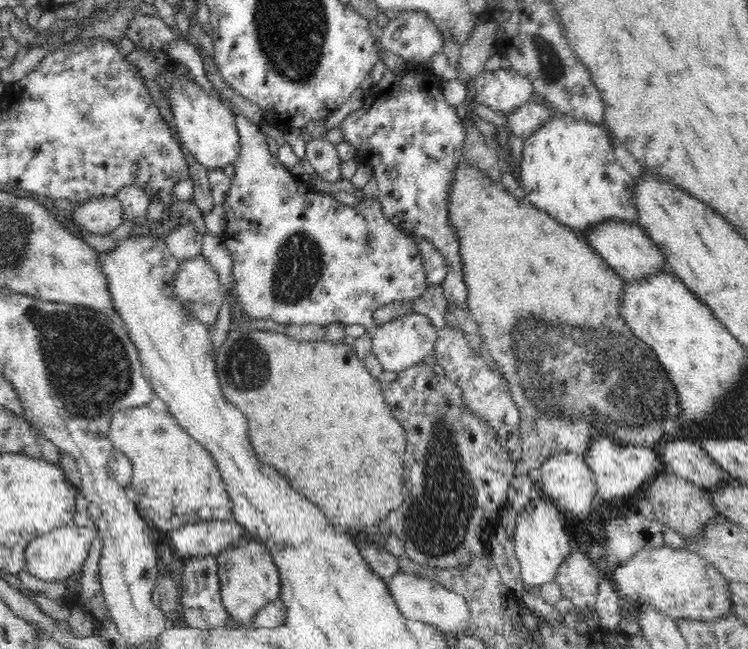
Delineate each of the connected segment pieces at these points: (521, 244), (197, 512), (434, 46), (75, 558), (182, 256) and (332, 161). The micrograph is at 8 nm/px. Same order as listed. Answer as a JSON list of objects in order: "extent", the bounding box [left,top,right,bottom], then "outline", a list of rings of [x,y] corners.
[{"extent":[449,160,687,468],"outline":[[[464,160],[455,166],[455,173],[449,191],[450,227],[458,235],[459,255],[464,265],[467,306],[469,306],[469,310],[478,325],[477,334],[481,337],[488,354],[493,357],[503,377],[507,380],[512,399],[514,399],[520,411],[521,421],[518,427],[521,443],[524,446],[524,450],[521,452],[524,466],[540,468],[552,451],[576,453],[584,456],[588,450],[588,440],[582,440],[582,434],[586,434],[586,432],[574,432],[569,426],[572,422],[579,420],[582,414],[593,414],[594,411],[599,419],[594,418],[592,424],[590,424],[590,438],[592,438],[592,434],[598,434],[598,430],[594,430],[594,428],[600,428],[600,426],[596,426],[596,424],[606,422],[606,420],[612,420],[612,422],[620,424],[620,445],[640,445],[654,449],[658,448],[659,444],[668,442],[674,437],[686,436],[687,421],[682,417],[681,404],[677,398],[678,394],[675,386],[667,377],[664,367],[656,358],[654,351],[634,336],[630,327],[619,314],[619,308],[622,307],[621,298],[623,297],[624,280],[620,279],[616,271],[608,267],[606,261],[597,251],[586,240],[582,240],[576,232],[552,219],[546,211],[537,210],[528,200],[522,201],[518,197],[514,197],[500,182],[492,181],[476,165],[470,165]]]},{"extent":[109,400,233,531],"outline":[[[163,400],[159,403],[148,402],[147,405],[137,406],[136,408],[124,409],[112,416],[109,437],[112,439],[113,448],[120,452],[123,452],[132,463],[133,466],[133,477],[131,478],[130,491],[133,494],[138,495],[138,500],[136,502],[137,509],[139,510],[140,516],[151,525],[151,528],[162,529],[164,531],[171,531],[181,526],[186,526],[189,524],[196,524],[202,520],[212,520],[212,521],[228,521],[233,518],[231,513],[231,502],[229,501],[229,495],[226,493],[225,482],[223,481],[222,475],[216,466],[213,456],[210,451],[206,450],[205,446],[202,446],[195,438],[192,438],[179,424],[178,421],[171,416],[170,413],[155,412],[152,410],[151,406],[162,406]]]},{"extent":[381,11,443,65],"outline":[[[398,11],[396,18],[382,29],[381,46],[391,53],[401,56],[413,65],[425,65],[427,60],[443,47],[443,35],[434,21],[425,12]]]},{"extent":[23,524,96,582],"outline":[[[70,524],[33,538],[24,551],[25,567],[23,570],[46,582],[60,582],[76,571],[81,571],[88,556],[90,544],[96,538],[96,528]]]},{"extent":[164,223,202,261],"outline":[[[193,223],[178,226],[164,237],[170,253],[178,260],[185,261],[202,254],[202,238]]]},{"extent":[305,137,342,182],"outline":[[[306,137],[305,156],[321,180],[336,182],[342,179],[341,160],[339,160],[335,145],[330,141]]]}]

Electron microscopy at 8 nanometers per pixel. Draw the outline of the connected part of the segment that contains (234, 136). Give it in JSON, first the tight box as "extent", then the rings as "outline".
{"extent":[166,63,240,170],"outline":[[[170,63],[166,66],[173,74],[167,102],[176,124],[177,140],[206,169],[223,170],[228,164],[233,164],[240,152],[240,137],[236,128],[235,115],[228,107],[225,108],[222,105],[222,101],[202,89],[194,79],[180,72],[177,65],[178,63]]]}

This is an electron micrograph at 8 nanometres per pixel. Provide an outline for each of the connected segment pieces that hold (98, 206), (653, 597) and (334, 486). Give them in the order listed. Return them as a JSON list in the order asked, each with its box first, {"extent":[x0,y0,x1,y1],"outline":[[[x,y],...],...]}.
[{"extent":[67,197,125,236],"outline":[[[91,197],[78,206],[70,206],[72,212],[67,219],[74,222],[72,231],[88,230],[92,235],[106,236],[116,230],[125,220],[125,212],[120,199],[114,197]]]},{"extent":[610,546,732,626],"outline":[[[644,546],[627,561],[621,561],[612,571],[610,579],[619,594],[635,600],[637,618],[652,610],[674,618],[678,626],[678,619],[706,621],[732,614],[730,581],[711,562],[686,548]]]},{"extent":[215,330,406,533],"outline":[[[230,330],[227,340],[218,348],[215,356],[216,374],[220,389],[224,392],[224,396],[228,398],[228,402],[232,402],[234,406],[238,406],[246,416],[248,416],[248,424],[250,424],[250,440],[252,446],[256,450],[256,456],[266,462],[268,466],[274,466],[280,474],[286,476],[286,480],[290,482],[290,486],[294,490],[298,490],[302,496],[306,496],[310,502],[318,504],[326,518],[330,520],[330,524],[340,533],[345,532],[348,528],[358,528],[358,526],[374,526],[376,522],[382,524],[381,521],[392,512],[400,508],[404,500],[404,492],[402,488],[405,486],[405,448],[406,448],[406,431],[400,424],[400,421],[392,415],[386,397],[382,394],[382,382],[372,376],[364,367],[363,359],[357,356],[355,348],[346,346],[343,343],[332,343],[325,339],[320,341],[298,341],[291,339],[284,333],[276,333],[274,331],[249,331],[249,330]]]}]

